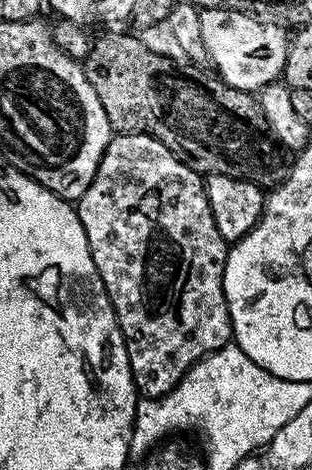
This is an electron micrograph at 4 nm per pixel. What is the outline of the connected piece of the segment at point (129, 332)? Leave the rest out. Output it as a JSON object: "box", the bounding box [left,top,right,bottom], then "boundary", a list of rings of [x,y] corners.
{"box":[77,133,232,398],"boundary":[[[121,133],[112,136],[111,141],[105,147],[105,155],[97,167],[97,175],[93,175],[93,183],[89,183],[85,195],[79,197],[77,212],[81,227],[87,236],[89,251],[93,255],[93,263],[101,275],[101,283],[109,295],[123,342],[127,348],[136,394],[140,398],[163,397],[201,358],[209,356],[213,351],[217,351],[222,345],[232,340],[229,307],[223,290],[223,272],[227,262],[229,243],[221,235],[221,231],[217,231],[217,223],[213,223],[213,211],[209,211],[204,178],[185,163],[181,163],[181,159],[177,159],[177,155],[173,155],[173,151],[165,147],[165,143],[161,143],[155,137],[150,137],[148,133]]]}

